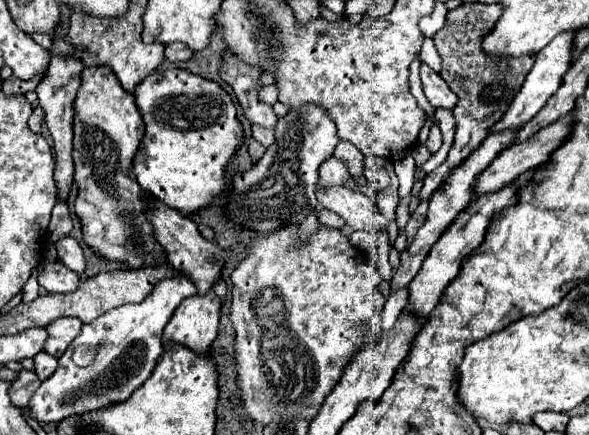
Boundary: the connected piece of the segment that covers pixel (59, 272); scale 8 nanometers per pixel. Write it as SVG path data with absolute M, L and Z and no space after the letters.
M43 261L37 277L39 285L45 287L49 293L69 293L75 291L79 285L79 275L67 269L61 261Z

